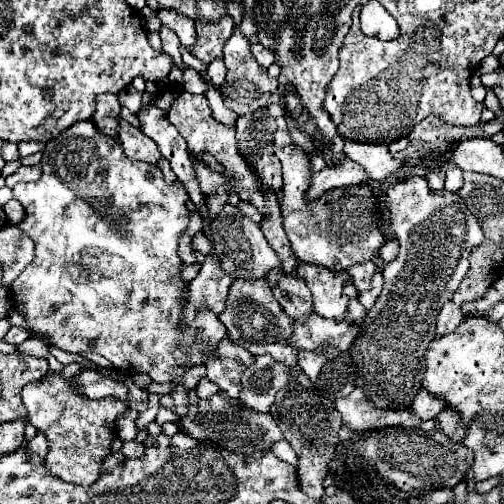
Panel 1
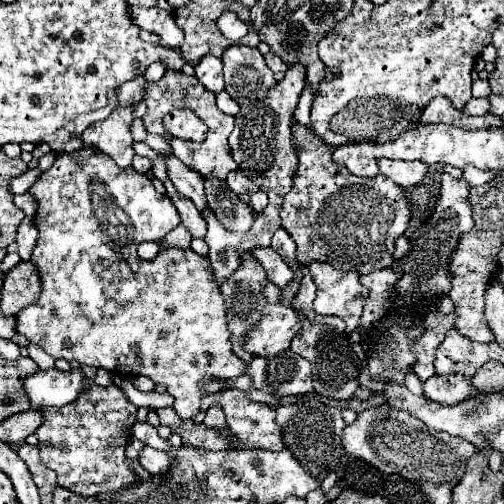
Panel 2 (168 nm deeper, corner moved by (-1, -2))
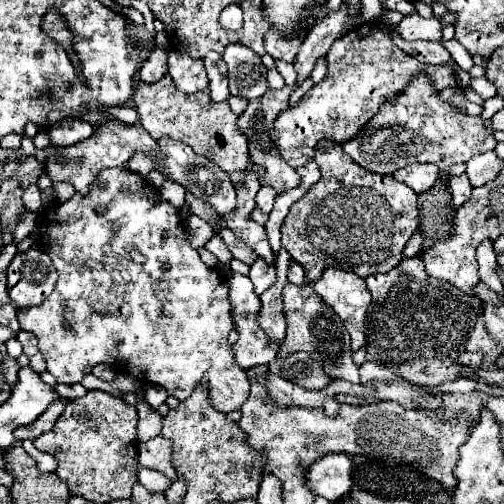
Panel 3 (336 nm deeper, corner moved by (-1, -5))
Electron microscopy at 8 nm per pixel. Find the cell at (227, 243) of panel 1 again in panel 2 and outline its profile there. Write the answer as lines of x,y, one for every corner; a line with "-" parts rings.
204,178
208,202
226,230
250,230
254,224
252,210
218,178

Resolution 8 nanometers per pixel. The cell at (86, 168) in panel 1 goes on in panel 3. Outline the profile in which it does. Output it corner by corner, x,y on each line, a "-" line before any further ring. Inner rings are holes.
104,169
86,199
76,193
70,201
46,209
40,221
40,231
48,233
42,235
40,245
54,261
58,283
52,295
38,307
18,309
18,321
24,331
36,335
48,371
58,383
78,383
94,365
106,363
118,373
124,370
144,379
144,383
156,383
178,401
184,401
202,375
208,375
210,401
216,409
230,413
242,407
250,395
250,383
246,371
234,365
228,343
228,333
234,329
228,283
218,269
202,263
198,251
188,241
176,207
166,203
156,187
128,169
-
98,205
104,205
106,213
96,213

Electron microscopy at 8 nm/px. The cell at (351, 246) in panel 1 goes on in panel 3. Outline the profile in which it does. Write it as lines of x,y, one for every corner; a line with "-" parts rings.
322,139
314,151
314,161
320,165
322,177
306,191
298,203
290,207
282,225
282,247
296,263
304,267
304,283
318,281
318,277
322,277
322,271
328,267
354,271
360,277
384,273
396,267
396,263
404,257
404,245
418,229
418,195
408,185
396,181
390,175
378,175
362,169
356,161
352,161
352,157
342,151
342,145
334,141

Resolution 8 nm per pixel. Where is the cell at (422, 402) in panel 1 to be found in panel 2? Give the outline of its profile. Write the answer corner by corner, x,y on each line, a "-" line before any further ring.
460,374
434,376
424,382
424,398
442,406
454,406
468,398
470,392
470,378
462,378

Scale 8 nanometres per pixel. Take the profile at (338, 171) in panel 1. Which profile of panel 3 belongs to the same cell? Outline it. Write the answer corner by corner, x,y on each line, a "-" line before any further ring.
416,73
412,81
392,99
386,101
376,117
360,129
360,133
346,141
344,153
348,153
358,165
372,173
392,175
396,169
412,163
434,163
440,169
448,169
456,163
466,163
474,155
492,151
496,147
492,123
482,117
472,117
440,99
440,91
432,85
426,73

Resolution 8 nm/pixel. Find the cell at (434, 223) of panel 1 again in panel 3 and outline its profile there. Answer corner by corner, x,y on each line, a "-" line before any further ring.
466,173
460,175
460,177
450,177
448,185
450,185
450,191
452,191
452,205
454,205
454,209
458,209
462,203
466,203
470,199
472,185
470,185

